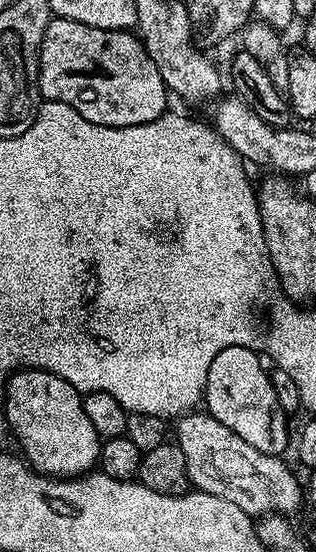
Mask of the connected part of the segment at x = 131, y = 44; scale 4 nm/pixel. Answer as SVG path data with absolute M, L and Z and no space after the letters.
M61 18L51 19L42 39L36 57L36 88L43 101L64 102L88 122L109 128L152 122L168 108L164 78L133 31L100 30Z

